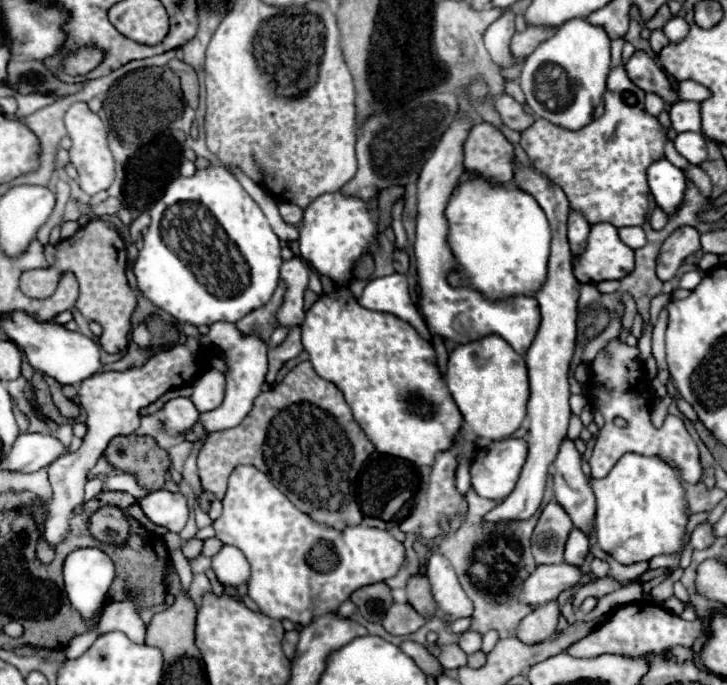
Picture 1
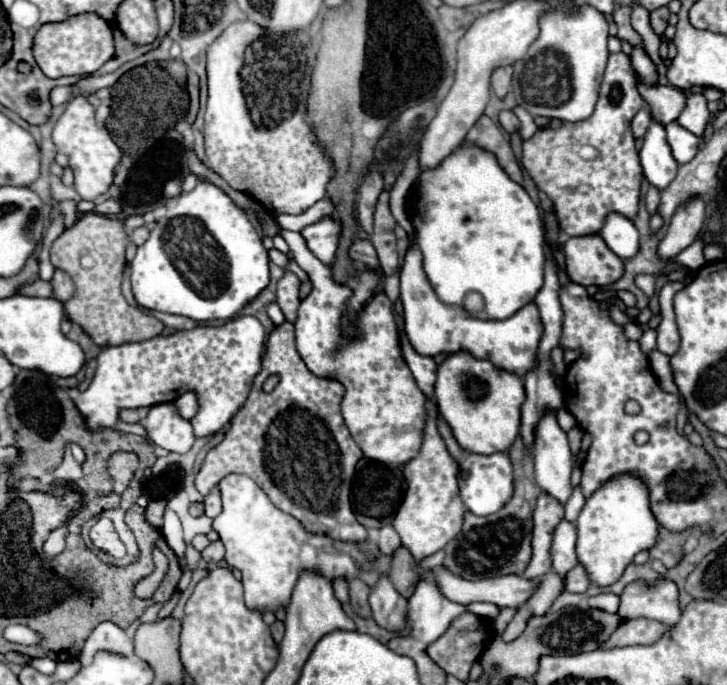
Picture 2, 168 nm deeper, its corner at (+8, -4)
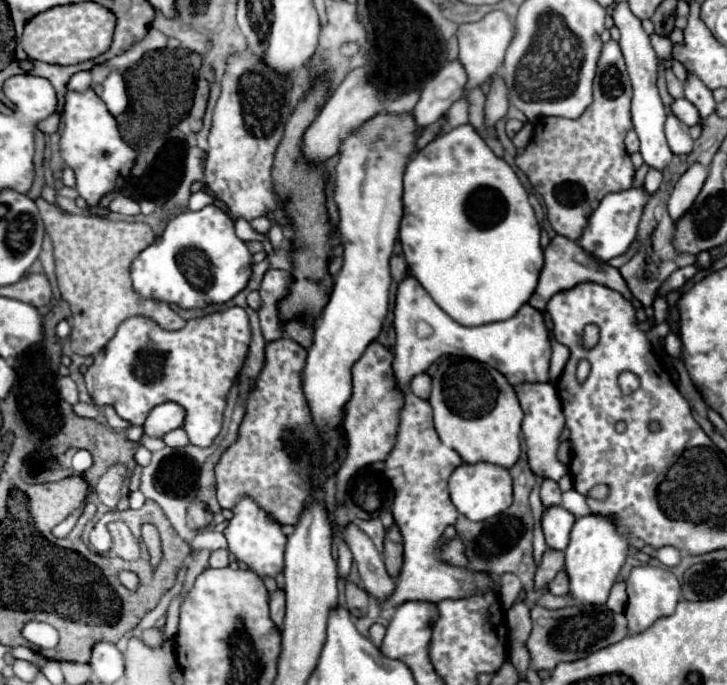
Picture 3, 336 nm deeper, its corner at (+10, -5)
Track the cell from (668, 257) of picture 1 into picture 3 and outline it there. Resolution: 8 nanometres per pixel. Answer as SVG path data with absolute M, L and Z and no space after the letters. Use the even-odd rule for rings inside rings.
M691 165L673 187L671 199L669 199L669 215L673 221L677 221L697 199L703 183L707 179L707 167L705 165Z

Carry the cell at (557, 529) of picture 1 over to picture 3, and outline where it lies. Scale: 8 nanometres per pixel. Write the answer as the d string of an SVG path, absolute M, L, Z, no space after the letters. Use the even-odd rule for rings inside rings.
M543 479L541 483L541 501L543 501L543 507L553 507L553 505L561 505L561 489L555 481L549 481L549 479Z

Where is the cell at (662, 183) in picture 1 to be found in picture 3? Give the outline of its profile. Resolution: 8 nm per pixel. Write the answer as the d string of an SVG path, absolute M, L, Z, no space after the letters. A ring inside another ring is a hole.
M623 1L617 3L613 7L611 17L613 17L615 27L621 33L619 47L623 51L627 71L629 71L629 77L631 77L631 83L633 83L631 115L633 115L633 127L635 127L635 131L639 135L639 141L641 141L641 155L643 155L643 159L649 167L665 169L665 165L671 161L673 153L669 149L665 133L663 133L663 123L665 123L667 111L665 111L665 107L661 103L661 97L659 97L659 91L657 91L657 55L655 55L655 51L649 43L649 35L641 27L641 21L631 13L627 3L623 3Z

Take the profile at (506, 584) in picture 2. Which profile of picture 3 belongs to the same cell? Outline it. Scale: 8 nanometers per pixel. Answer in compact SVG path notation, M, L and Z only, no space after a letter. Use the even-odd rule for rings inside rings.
M409 389L405 391L405 403L399 413L399 429L397 443L385 459L385 477L391 481L395 491L392 504L392 515L401 529L405 551L403 551L403 567L399 577L395 577L395 591L381 603L383 609L399 607L407 601L429 601L437 603L443 599L459 599L467 597L475 591L495 589L501 585L487 575L469 573L459 567L451 567L435 557L437 541L441 539L445 527L457 521L457 507L449 499L447 481L451 473L461 465L461 457L447 445L441 443L435 427L433 427L433 409L425 399L419 399Z

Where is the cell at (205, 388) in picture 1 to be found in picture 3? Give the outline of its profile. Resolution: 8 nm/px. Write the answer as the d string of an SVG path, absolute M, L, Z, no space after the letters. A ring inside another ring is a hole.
M161 403L155 409L151 409L149 417L143 423L143 431L153 439L161 439L167 431L181 427L183 421L185 421L185 409L181 405Z

